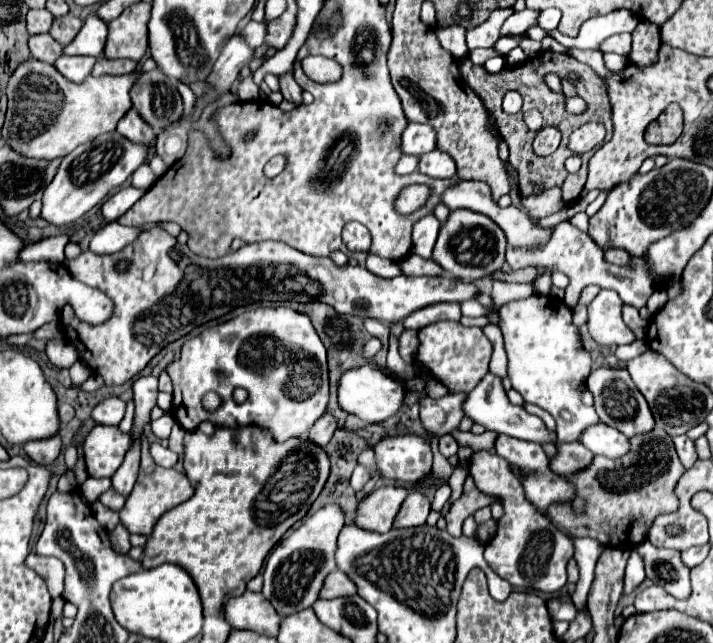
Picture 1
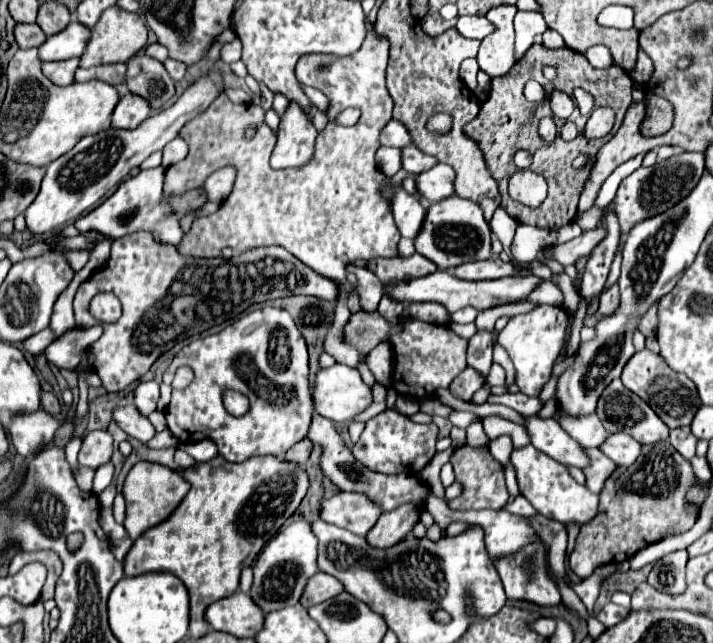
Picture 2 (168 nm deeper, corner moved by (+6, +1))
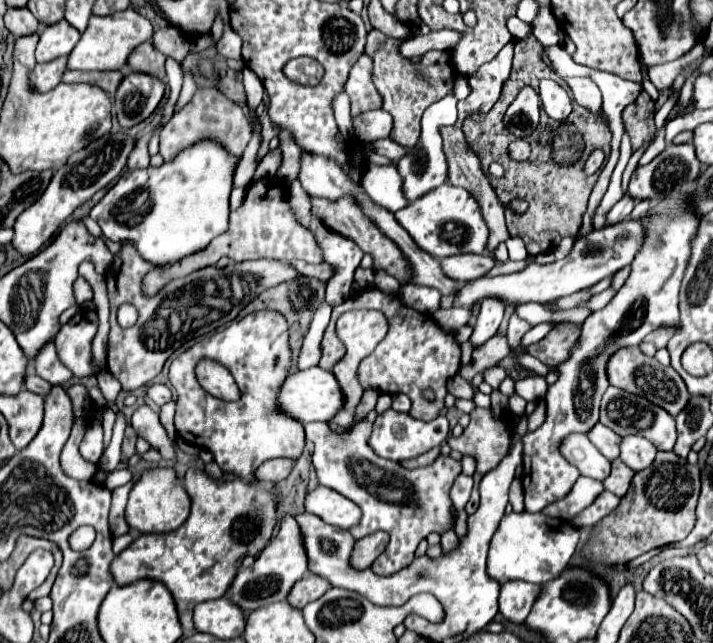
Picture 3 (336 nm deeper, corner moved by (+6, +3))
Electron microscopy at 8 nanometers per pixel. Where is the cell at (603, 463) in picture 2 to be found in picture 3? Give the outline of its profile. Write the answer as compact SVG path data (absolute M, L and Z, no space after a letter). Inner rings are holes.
M616 459L612 461L612 473L604 479L604 487L606 491L624 497L624 493L630 489L632 477L634 477L634 469L630 469L622 459Z

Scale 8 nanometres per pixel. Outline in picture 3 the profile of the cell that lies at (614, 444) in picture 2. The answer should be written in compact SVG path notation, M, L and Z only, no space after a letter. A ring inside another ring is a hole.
M630 435L630 437L622 439L622 455L620 455L620 459L628 467L632 467L634 471L646 469L646 465L652 465L652 461L656 459L656 453L658 453L658 449L650 441L646 441L644 437Z

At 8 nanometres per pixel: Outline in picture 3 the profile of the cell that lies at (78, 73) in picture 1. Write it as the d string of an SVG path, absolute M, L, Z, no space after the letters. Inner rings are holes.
M58 57L50 63L40 63L30 71L32 91L50 91L60 83L60 77L66 69L66 57Z

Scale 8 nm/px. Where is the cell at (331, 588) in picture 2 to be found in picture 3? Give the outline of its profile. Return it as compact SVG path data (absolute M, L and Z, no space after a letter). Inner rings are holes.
M310 573L302 581L298 581L298 585L294 585L294 589L290 589L290 597L286 597L286 601L296 609L304 609L308 603L320 599L330 587L332 585L326 579Z

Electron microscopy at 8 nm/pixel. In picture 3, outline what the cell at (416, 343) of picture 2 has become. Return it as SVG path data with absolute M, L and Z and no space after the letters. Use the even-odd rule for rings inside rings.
M368 287L358 295L350 297L342 305L336 305L332 311L332 319L322 337L322 357L318 367L332 371L332 367L342 359L342 341L336 335L336 319L348 309L378 309L388 319L388 333L378 343L372 355L362 359L358 367L358 383L362 389L376 389L378 393L406 393L412 399L412 409L408 411L414 419L430 421L440 415L446 397L446 383L452 379L460 369L460 345L456 343L454 333L446 333L440 325L402 303L400 297L390 297L390 293L382 293L378 287ZM424 389L432 389L436 393L436 401L426 401L422 397Z

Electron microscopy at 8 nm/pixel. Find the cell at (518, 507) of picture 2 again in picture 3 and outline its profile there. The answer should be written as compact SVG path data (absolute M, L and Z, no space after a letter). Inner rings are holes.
M578 477L574 483L572 491L562 499L552 505L548 505L542 513L552 515L552 517L562 517L562 519L574 519L578 513L582 513L588 505L594 503L594 499L604 491L604 485L596 479L588 477Z

